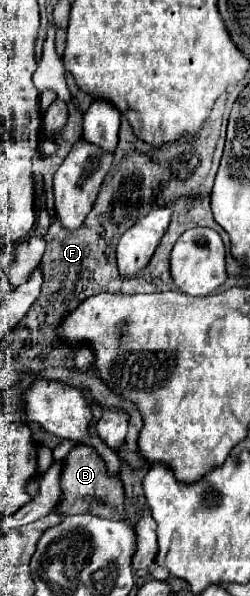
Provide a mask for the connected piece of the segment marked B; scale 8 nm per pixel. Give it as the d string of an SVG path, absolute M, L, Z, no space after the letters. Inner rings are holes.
M80 443L68 453L68 457L64 461L64 503L60 505L60 513L84 513L84 507L90 513L96 513L106 519L120 519L122 509L124 509L124 485L122 485L122 479L118 473L116 475L108 473L106 461L96 453L96 449ZM90 497L106 501L108 505L116 507L118 513L110 513L108 509L90 505Z

